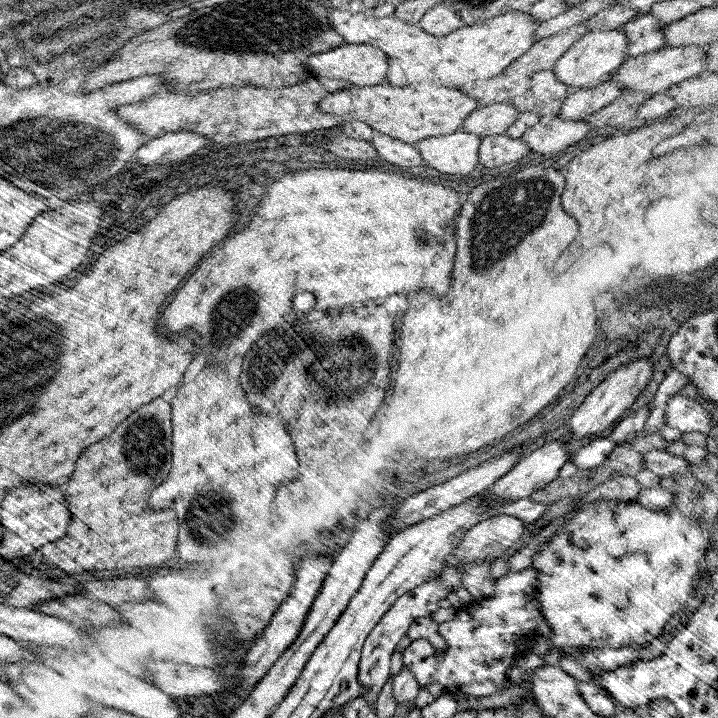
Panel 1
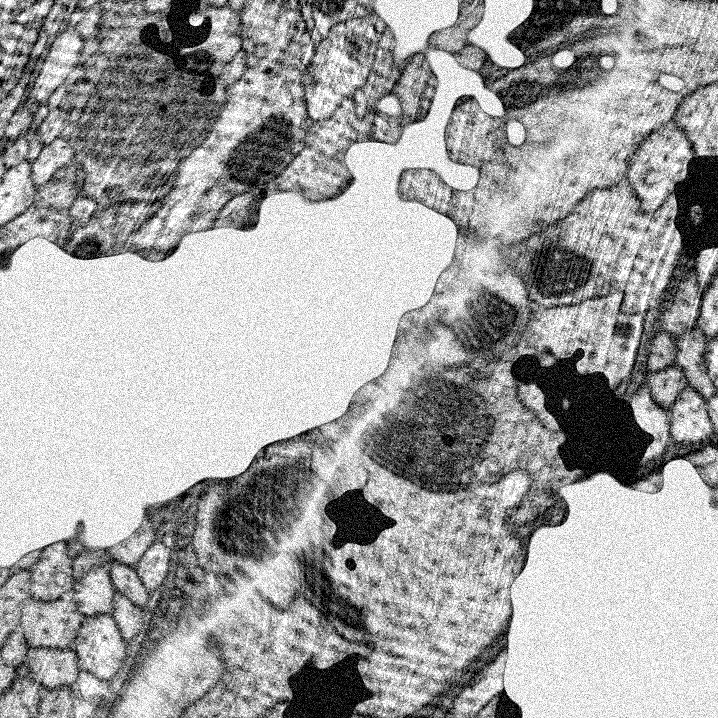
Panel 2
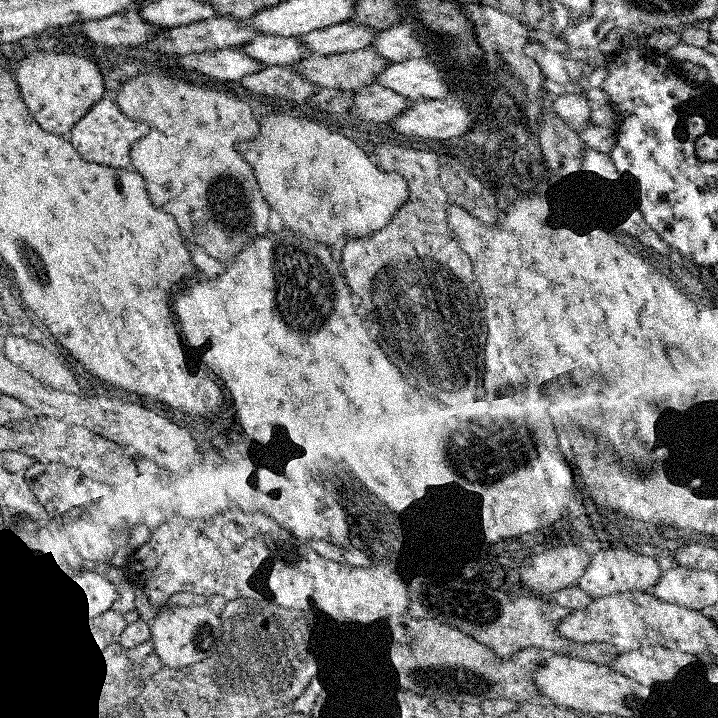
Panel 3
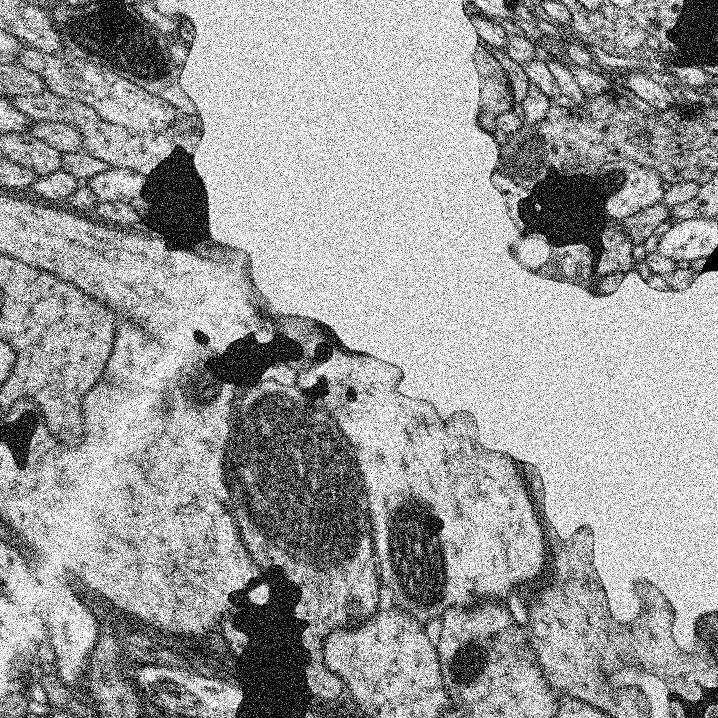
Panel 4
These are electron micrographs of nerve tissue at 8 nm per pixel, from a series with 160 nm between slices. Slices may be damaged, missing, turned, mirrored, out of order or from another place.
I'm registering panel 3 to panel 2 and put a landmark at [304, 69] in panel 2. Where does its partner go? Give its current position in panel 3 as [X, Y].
[178, 526]

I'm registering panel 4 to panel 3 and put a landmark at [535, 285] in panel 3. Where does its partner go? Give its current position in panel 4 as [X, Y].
[155, 490]

